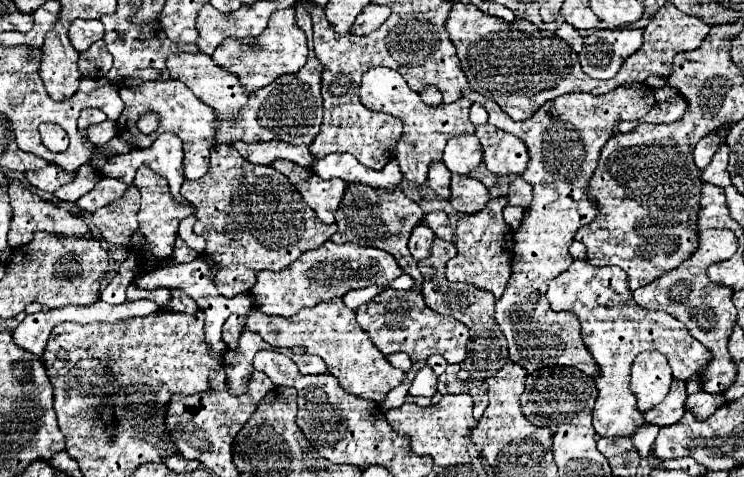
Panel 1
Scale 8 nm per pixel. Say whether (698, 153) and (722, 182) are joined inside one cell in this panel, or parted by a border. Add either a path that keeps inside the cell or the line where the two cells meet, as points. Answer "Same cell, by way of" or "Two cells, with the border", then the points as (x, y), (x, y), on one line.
Two cells, with the border (702, 171), (711, 163), (713, 156), (721, 147), (722, 138), (718, 132)

